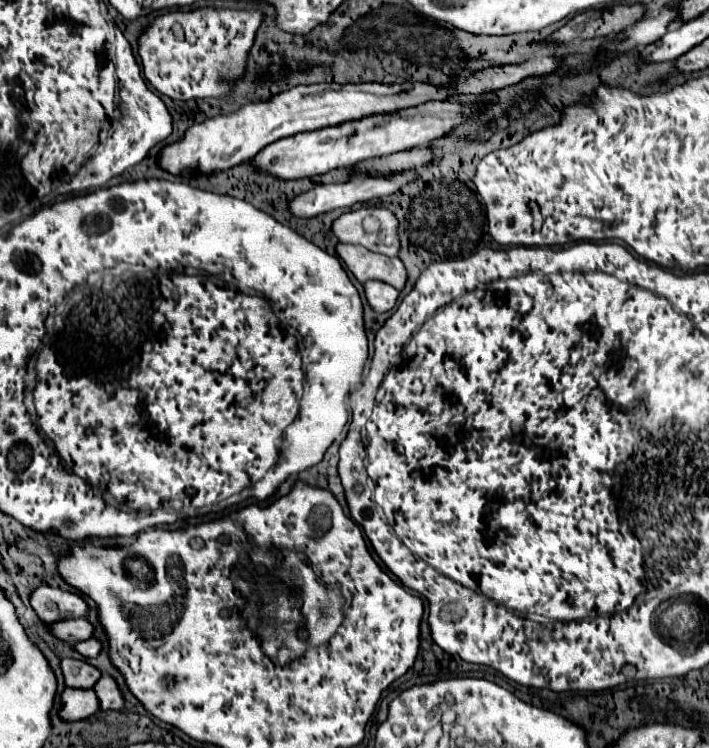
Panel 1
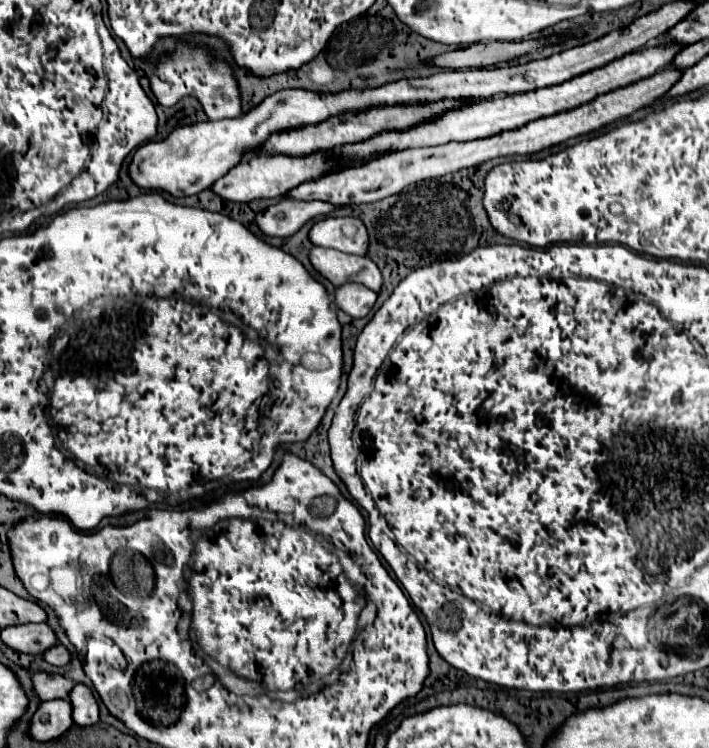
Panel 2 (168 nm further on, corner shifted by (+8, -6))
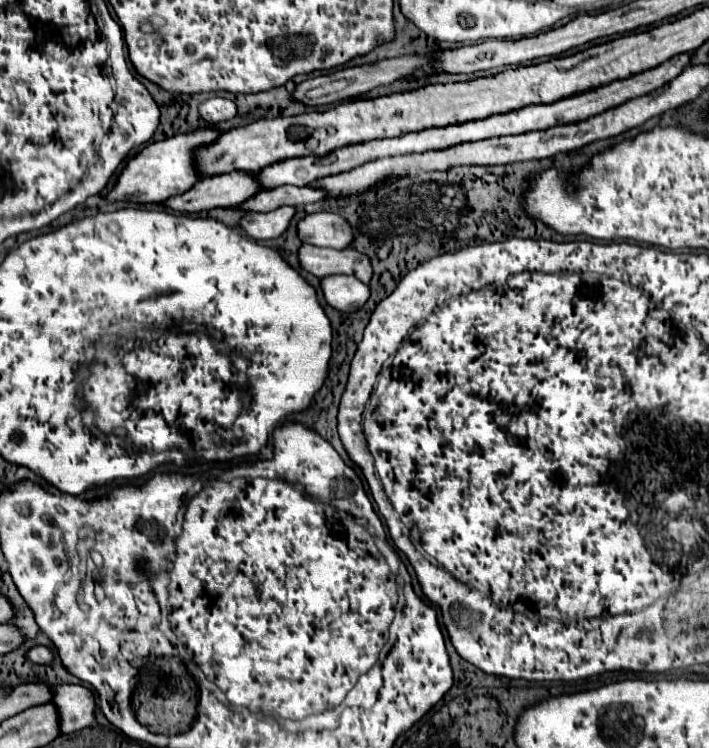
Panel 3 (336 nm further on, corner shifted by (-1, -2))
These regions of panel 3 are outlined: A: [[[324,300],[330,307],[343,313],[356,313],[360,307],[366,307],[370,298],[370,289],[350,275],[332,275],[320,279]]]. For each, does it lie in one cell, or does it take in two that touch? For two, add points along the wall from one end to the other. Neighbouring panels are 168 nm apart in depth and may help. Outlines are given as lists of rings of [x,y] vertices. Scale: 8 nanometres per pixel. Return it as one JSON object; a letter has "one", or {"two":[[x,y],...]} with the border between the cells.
{"A":"one"}

